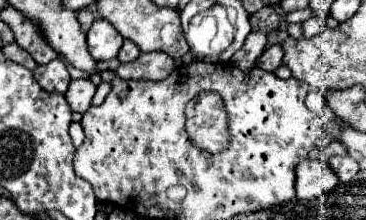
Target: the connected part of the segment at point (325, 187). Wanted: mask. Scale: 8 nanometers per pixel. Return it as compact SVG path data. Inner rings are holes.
M306 159L306 163L298 163L298 179L296 179L296 195L298 199L314 199L322 193L332 191L340 179L330 169L328 161Z

